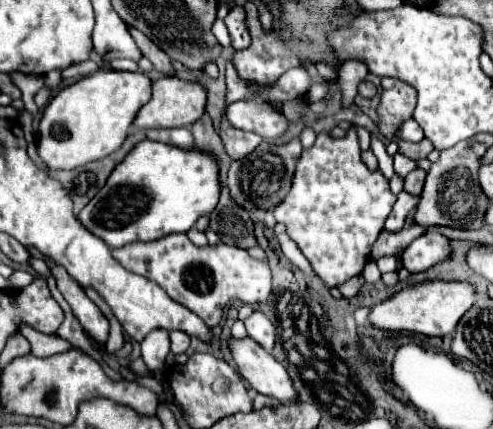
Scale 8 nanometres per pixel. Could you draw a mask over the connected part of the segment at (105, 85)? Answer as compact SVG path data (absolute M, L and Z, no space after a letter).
M98 70L56 94L38 124L38 154L50 170L72 170L102 160L126 140L138 110L152 98L152 80L142 72Z

